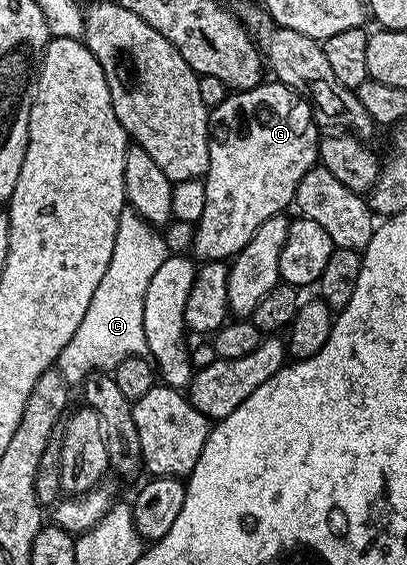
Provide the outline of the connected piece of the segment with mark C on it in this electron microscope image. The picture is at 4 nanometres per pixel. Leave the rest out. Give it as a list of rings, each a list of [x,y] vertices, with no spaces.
[[[127,206],[120,214],[111,264],[103,274],[87,313],[55,363],[66,383],[80,385],[89,374],[111,372],[123,360],[144,357],[148,351],[143,331],[145,292],[157,269],[165,262],[169,249],[156,229]]]

